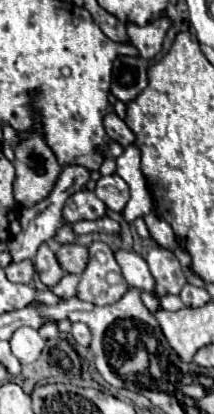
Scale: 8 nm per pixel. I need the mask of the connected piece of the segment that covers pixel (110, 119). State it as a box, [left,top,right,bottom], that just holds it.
[105,112,135,148]

